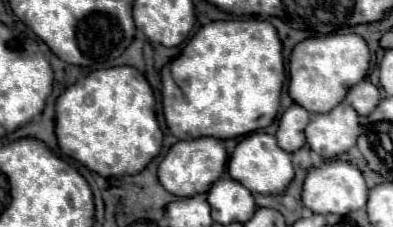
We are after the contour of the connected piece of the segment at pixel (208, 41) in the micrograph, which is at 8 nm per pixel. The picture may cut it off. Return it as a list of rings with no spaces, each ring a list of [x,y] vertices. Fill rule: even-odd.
[[[212,21],[196,31],[166,69],[162,109],[170,133],[178,139],[232,139],[268,127],[278,115],[284,59],[278,33],[268,21]]]

